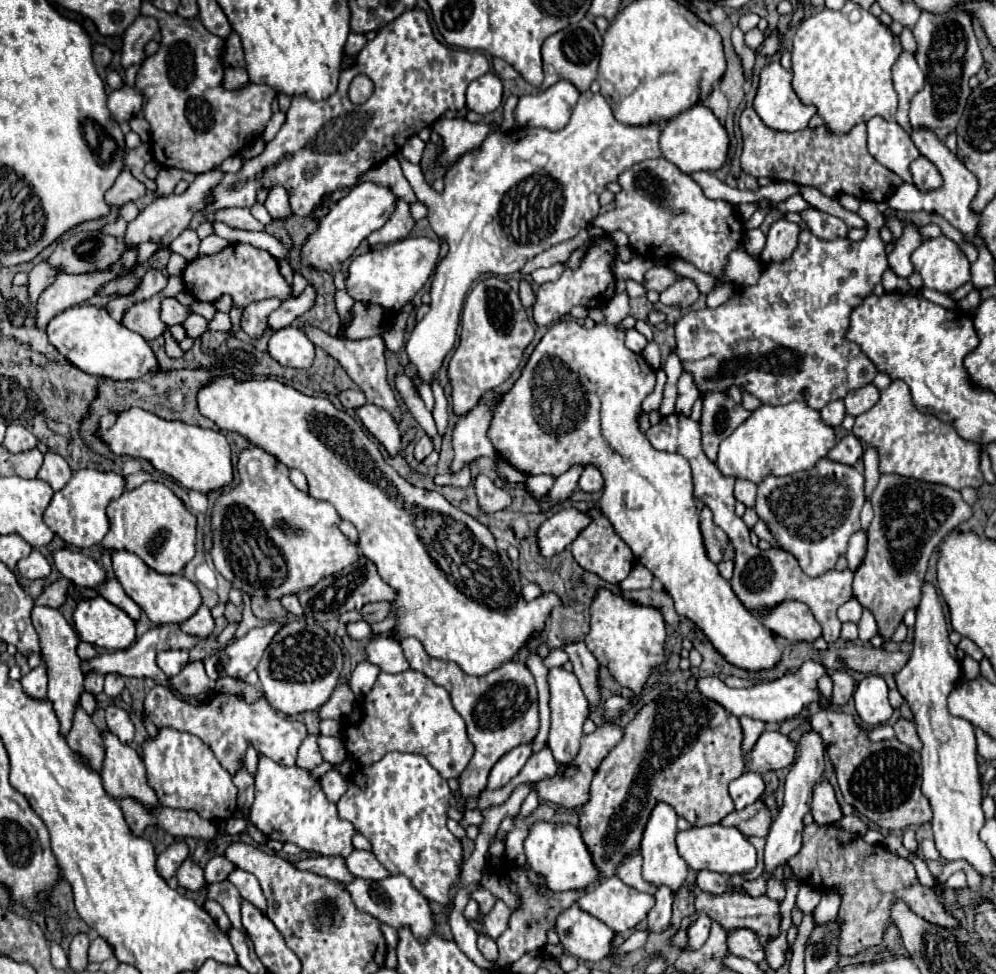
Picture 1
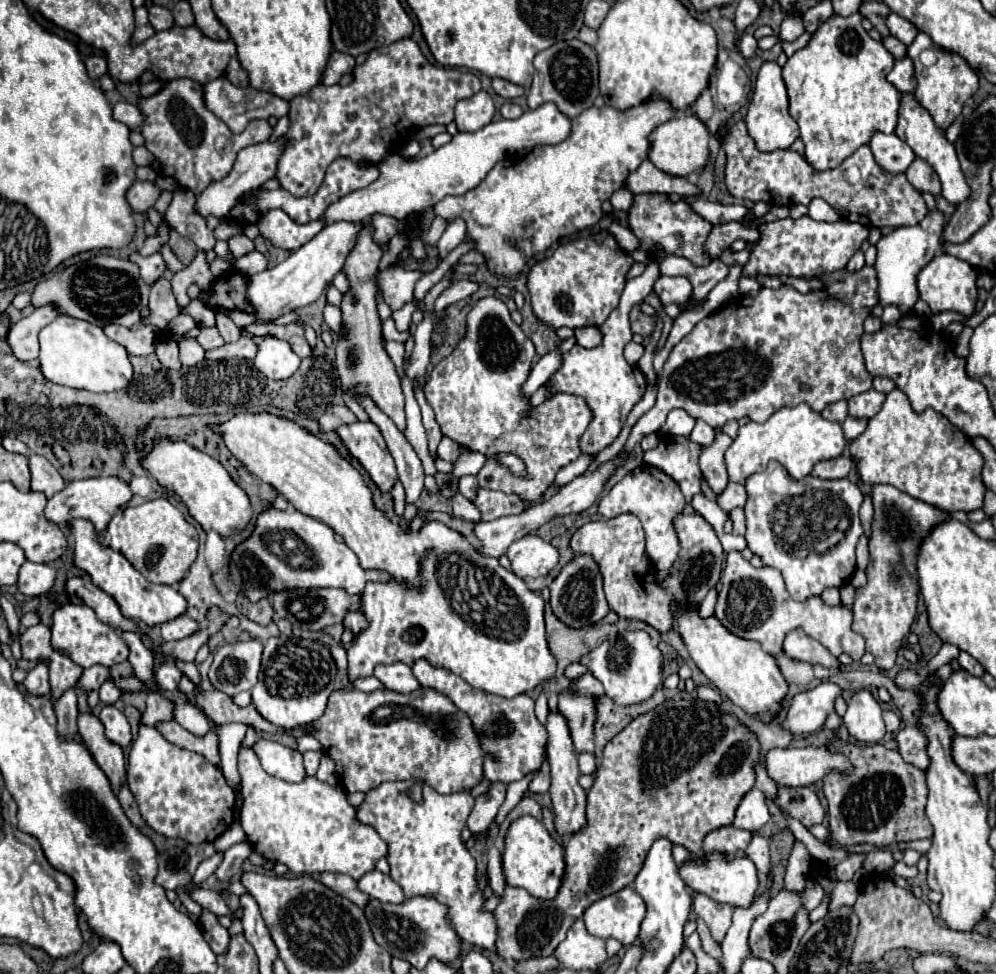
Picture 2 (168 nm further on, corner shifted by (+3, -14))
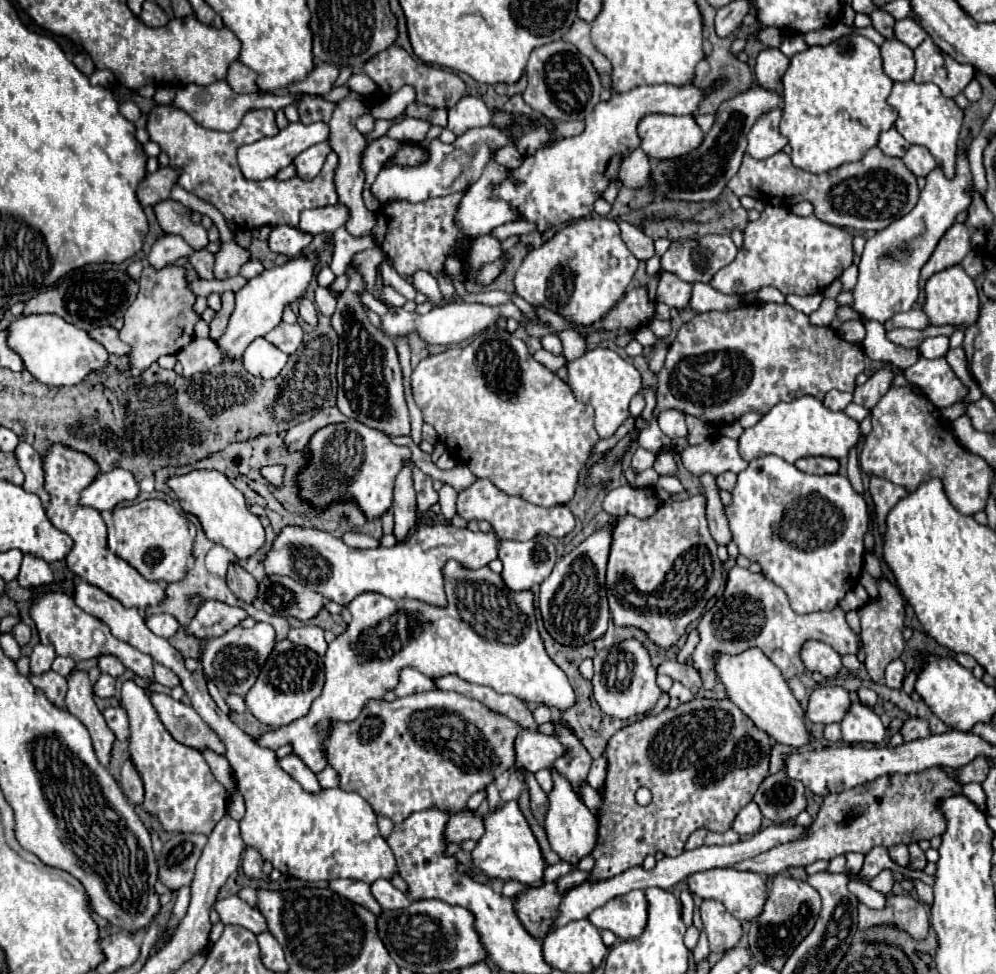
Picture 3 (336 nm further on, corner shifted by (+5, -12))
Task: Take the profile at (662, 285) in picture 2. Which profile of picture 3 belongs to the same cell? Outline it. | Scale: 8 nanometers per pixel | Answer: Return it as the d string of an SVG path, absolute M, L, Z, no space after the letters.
M662 272L658 290L656 290L656 300L664 302L670 308L686 308L688 300L692 294L692 284L680 280L672 272Z

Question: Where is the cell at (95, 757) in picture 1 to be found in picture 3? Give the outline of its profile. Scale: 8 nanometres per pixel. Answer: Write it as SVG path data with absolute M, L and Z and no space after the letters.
M50 670L40 676L30 676L30 682L36 688L40 688L54 706L64 708L64 698L66 698L66 690L68 690L68 680L64 676Z

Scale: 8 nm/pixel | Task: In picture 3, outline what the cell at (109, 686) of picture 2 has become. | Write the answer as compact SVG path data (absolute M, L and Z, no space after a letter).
M102 674L94 686L94 694L98 698L112 698L116 692L116 680L108 674Z

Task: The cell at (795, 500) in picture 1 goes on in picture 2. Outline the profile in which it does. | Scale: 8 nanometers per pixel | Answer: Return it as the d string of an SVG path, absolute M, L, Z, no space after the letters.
M770 462L766 470L756 472L746 478L746 544L748 548L762 558L766 566L780 570L786 582L786 590L796 602L804 602L812 596L820 596L824 588L840 588L844 586L856 570L856 544L864 534L858 508L864 500L860 488L848 478L842 480L822 480L814 476L804 476L802 480L794 480L784 466L778 462Z

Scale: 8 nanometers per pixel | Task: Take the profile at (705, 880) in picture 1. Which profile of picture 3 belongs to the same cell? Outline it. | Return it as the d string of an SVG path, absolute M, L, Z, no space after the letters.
M704 900L700 906L704 932L708 934L710 950L714 954L722 954L728 948L734 948L742 936L742 926L738 918L734 918L722 902Z

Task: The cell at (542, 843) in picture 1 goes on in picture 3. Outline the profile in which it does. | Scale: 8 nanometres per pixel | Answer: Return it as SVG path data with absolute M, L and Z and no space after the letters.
M516 800L502 804L500 810L488 814L484 818L486 832L478 840L478 846L472 850L472 860L474 866L478 866L488 878L496 880L516 880L522 882L528 888L538 888L544 884L544 870L546 870L546 860L542 856L540 844L532 834L532 828L528 820L524 818L520 806Z

